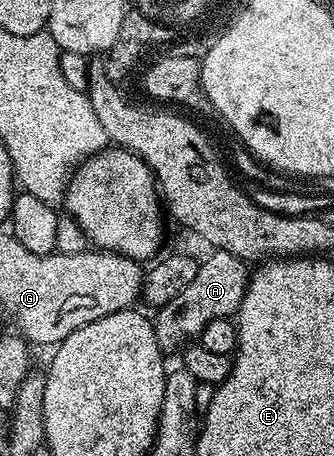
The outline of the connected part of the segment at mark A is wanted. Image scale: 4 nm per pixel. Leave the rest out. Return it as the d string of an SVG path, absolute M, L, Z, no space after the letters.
M218 249L209 254L208 258L200 261L194 280L175 299L170 299L170 303L155 310L156 338L160 348L165 351L183 350L189 342L199 338L210 319L232 319L240 312L240 304L250 280L249 266L230 251Z

